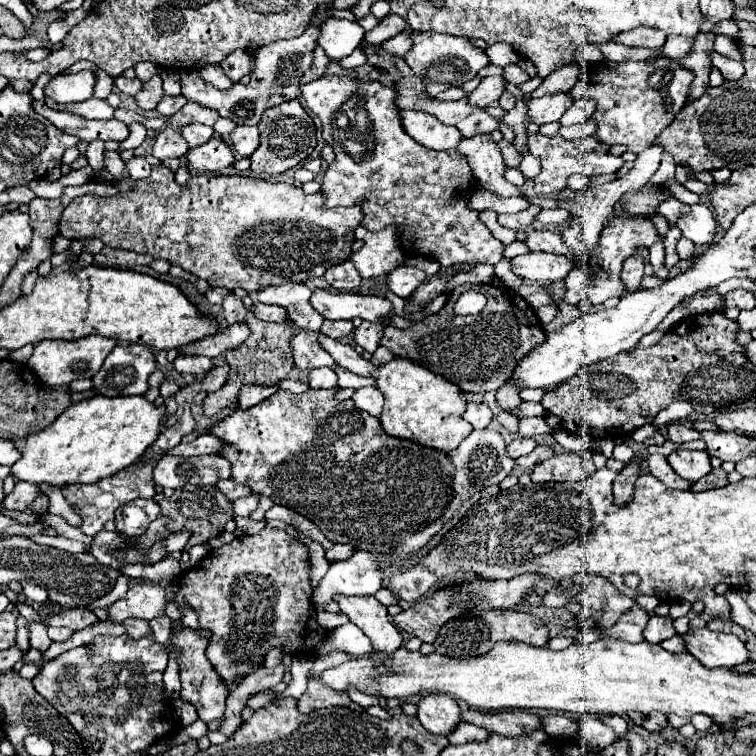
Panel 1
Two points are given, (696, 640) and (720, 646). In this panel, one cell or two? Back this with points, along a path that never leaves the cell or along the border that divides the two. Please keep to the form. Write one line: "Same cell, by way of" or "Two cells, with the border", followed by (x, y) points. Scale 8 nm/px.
Same cell, by way of (708, 642)

